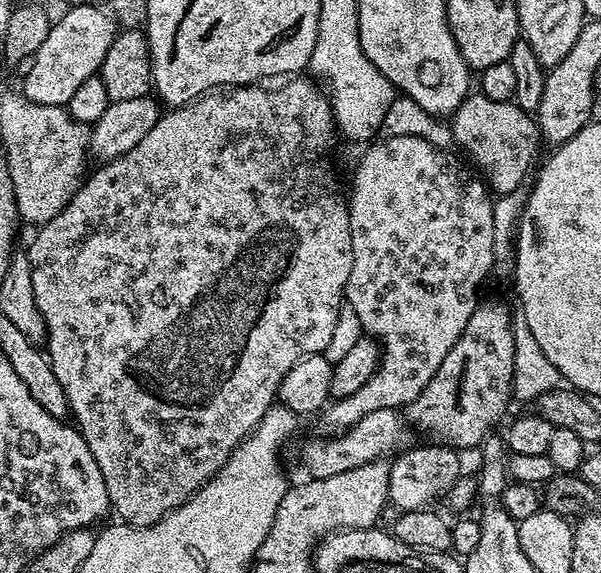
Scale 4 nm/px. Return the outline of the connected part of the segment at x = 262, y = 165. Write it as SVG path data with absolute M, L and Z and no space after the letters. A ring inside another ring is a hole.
M295 76L284 82L287 82L284 86L271 91L266 90L266 85L252 84L227 88L222 92L208 92L202 98L196 98L194 102L187 102L183 106L176 106L160 113L157 124L153 124L153 128L145 132L145 137L134 148L129 148L129 152L117 156L112 162L102 163L95 168L99 170L92 172L91 179L89 174L86 181L80 185L79 191L71 197L69 204L57 217L46 222L44 226L38 227L36 234L39 235L32 240L31 247L26 247L25 253L33 276L33 296L37 300L37 308L45 320L47 329L45 354L50 359L53 372L61 382L64 392L67 393L70 413L75 416L74 425L89 444L89 452L93 452L93 460L97 460L97 468L101 468L101 476L105 476L105 492L109 492L111 510L119 513L123 517L120 519L128 526L157 524L171 510L188 502L222 468L231 453L259 427L259 422L265 416L267 409L276 405L279 385L281 380L285 380L289 368L293 368L293 364L309 357L310 354L323 354L326 351L329 340L333 340L333 328L337 328L337 316L340 310L344 309L347 281L349 272L353 268L353 236L349 224L348 199L338 194L339 186L335 183L331 162L323 158L330 152L335 138L337 139L331 99L327 97L324 87L310 77Z

